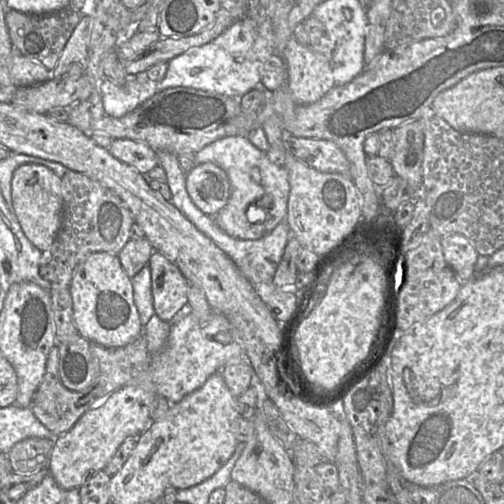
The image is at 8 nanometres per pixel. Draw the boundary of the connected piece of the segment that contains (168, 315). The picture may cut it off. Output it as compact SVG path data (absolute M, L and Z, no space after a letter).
M153 251L148 265L155 315L171 323L181 309L188 305L191 284L175 264L157 251Z

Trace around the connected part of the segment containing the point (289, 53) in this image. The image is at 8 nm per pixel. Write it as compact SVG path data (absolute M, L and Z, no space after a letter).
M291 37L281 57L286 66L286 86L297 105L308 105L320 100L334 86L331 61L313 51L308 45L302 45Z

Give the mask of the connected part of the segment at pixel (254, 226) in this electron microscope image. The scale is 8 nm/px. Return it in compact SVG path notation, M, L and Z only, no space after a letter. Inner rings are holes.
M246 135L227 136L212 142L195 153L195 161L196 165L212 162L220 166L228 175L230 182L229 200L213 216L216 224L228 235L246 240L259 239L285 220L290 193L287 169L284 166L273 164L266 152L259 150ZM253 167L259 168L260 181L251 179L250 170ZM253 203L267 207L266 218L261 222L252 223L247 218L247 208Z

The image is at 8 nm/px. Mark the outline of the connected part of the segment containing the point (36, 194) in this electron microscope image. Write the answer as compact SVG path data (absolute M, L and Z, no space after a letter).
M22 164L13 173L11 197L23 233L35 247L44 252L52 245L61 227L61 178L44 165Z

